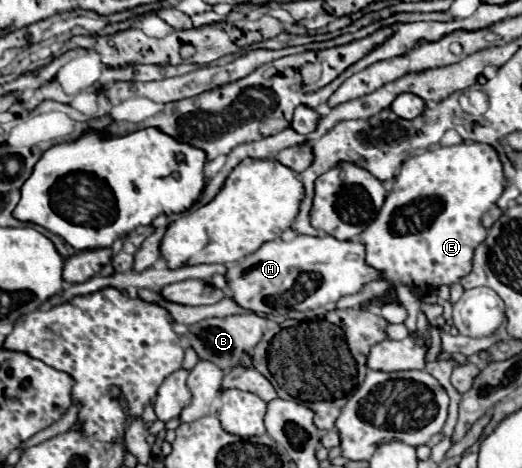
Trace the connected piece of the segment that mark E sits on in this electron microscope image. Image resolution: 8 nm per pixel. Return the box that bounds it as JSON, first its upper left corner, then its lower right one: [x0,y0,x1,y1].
[361,142,505,298]

